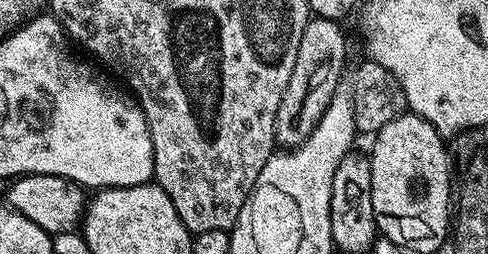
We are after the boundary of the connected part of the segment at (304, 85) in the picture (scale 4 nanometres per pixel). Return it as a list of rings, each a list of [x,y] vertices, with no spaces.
[[[320,16],[308,19],[297,46],[297,62],[293,62],[293,74],[289,74],[289,86],[281,94],[275,119],[275,143],[284,149],[303,144],[317,126],[321,114],[340,91],[339,79],[343,76],[343,63],[347,60],[347,40],[343,37],[340,21],[326,20]]]

